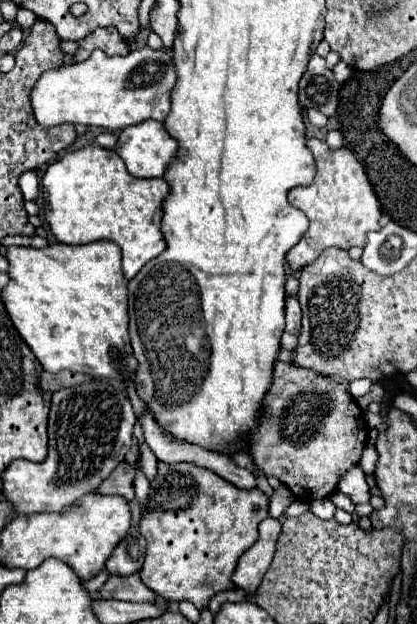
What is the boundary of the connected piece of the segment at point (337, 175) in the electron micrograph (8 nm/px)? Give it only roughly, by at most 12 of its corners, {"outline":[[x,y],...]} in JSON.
{"outline":[[311,138],[311,186],[289,202],[311,222],[293,272],[327,248],[367,244],[381,206],[359,160]]}

